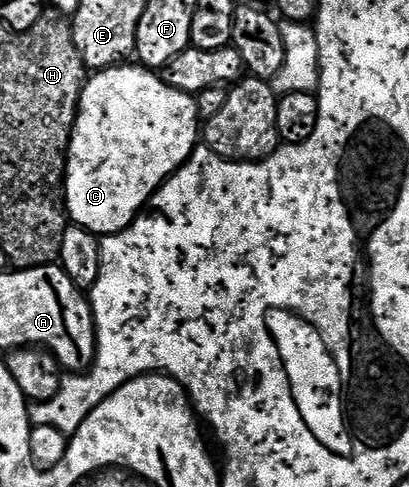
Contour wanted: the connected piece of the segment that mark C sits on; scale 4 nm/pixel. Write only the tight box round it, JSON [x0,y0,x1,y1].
[65,65,201,237]

